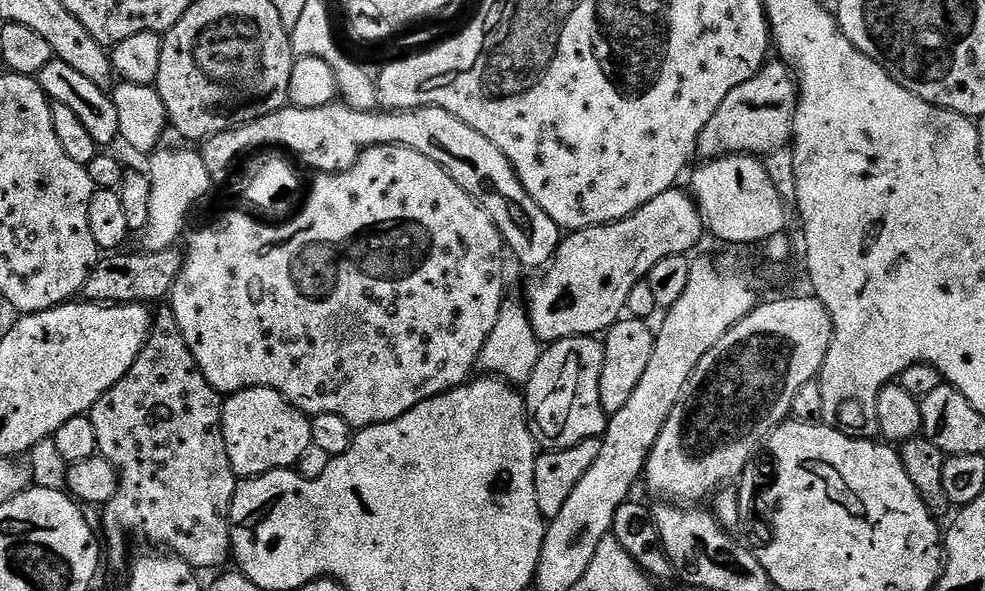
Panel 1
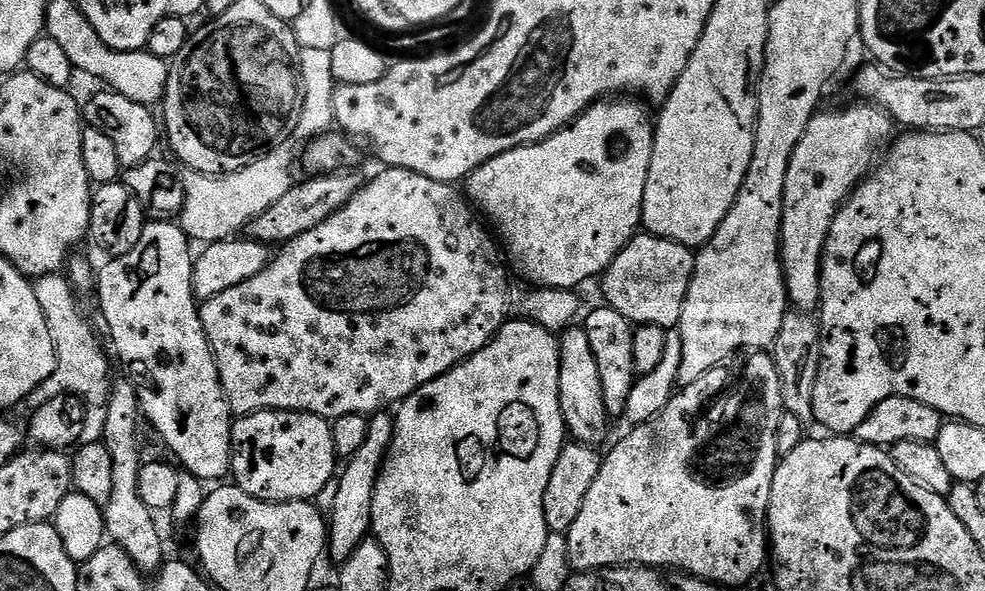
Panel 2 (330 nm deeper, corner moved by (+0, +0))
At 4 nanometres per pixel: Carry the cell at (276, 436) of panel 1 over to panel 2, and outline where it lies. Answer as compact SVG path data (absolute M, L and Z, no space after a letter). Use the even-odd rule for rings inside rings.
M251 412L249 416L241 416L233 423L232 426L232 471L231 475L236 476L234 480L235 487L241 488L246 494L250 494L259 500L270 500L278 504L284 504L288 500L306 500L315 501L316 496L322 490L322 486L326 486L326 482L330 482L338 472L338 457L334 450L334 434L332 433L332 425L327 420L323 420L321 416L315 416L309 412Z

